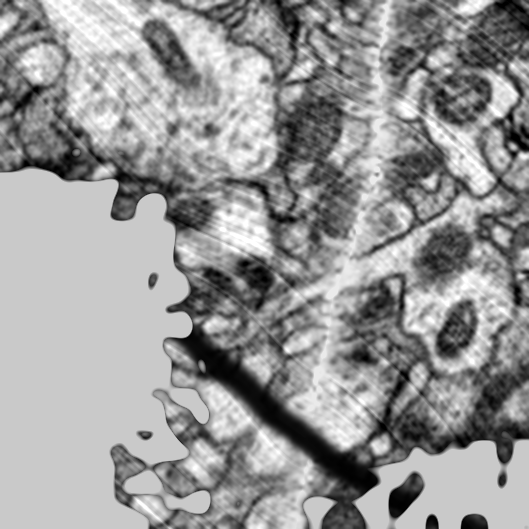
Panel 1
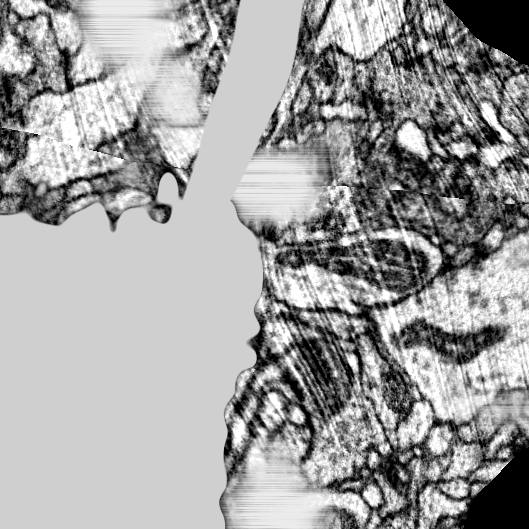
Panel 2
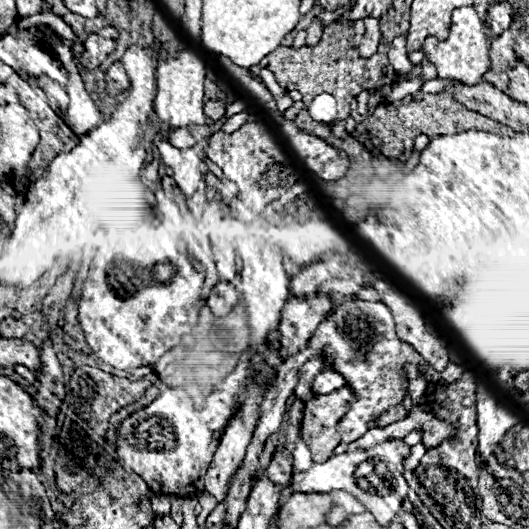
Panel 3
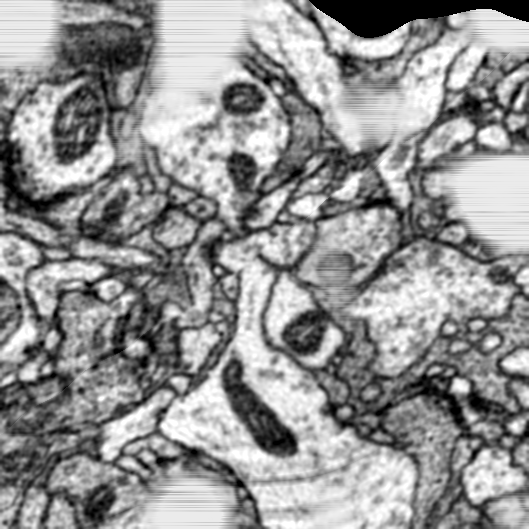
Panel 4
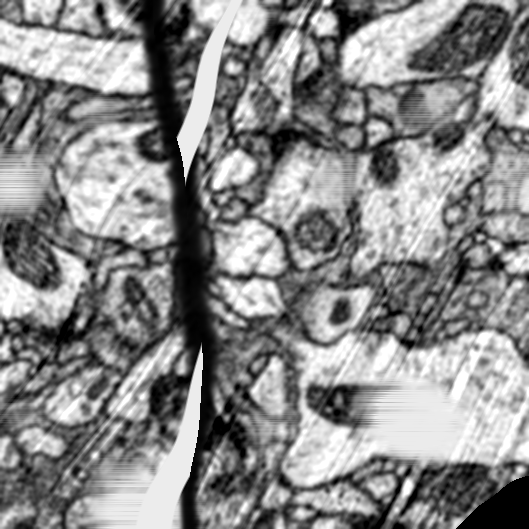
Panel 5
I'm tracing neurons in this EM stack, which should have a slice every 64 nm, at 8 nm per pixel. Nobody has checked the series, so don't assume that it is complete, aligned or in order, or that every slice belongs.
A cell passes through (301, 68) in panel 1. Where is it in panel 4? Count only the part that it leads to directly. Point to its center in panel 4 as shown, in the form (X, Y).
(141, 421)

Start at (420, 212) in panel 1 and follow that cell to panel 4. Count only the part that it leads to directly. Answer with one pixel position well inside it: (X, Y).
(95, 386)

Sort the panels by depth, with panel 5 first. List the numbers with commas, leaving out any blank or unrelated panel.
5, 4, 3, 2, 1

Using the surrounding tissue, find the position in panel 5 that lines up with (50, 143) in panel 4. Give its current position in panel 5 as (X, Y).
(37, 294)

